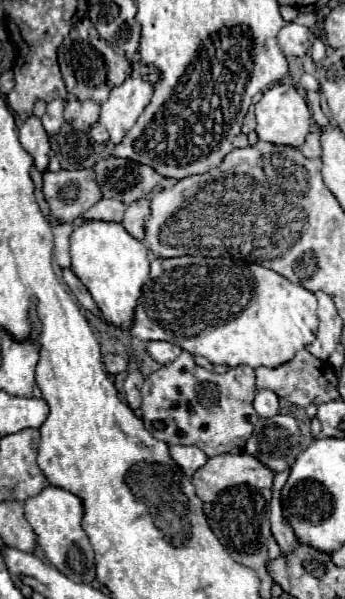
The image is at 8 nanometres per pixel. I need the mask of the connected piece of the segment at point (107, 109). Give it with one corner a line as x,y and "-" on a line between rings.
127,77
121,85
113,87
109,99
101,103
99,123
109,131
111,143
119,143
125,133
135,125
137,117
149,105
153,85
145,79

